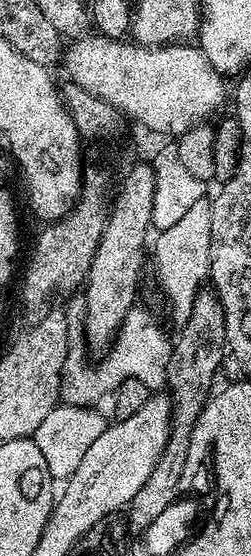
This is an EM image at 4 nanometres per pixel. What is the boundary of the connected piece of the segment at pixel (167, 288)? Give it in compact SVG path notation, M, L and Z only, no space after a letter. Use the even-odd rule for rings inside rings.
M203 199L193 204L181 220L177 220L169 229L159 232L152 241L152 261L158 272L158 285L174 312L175 326L186 324L188 315L192 315L192 303L196 295L203 292L210 276L210 244L212 243L212 211L210 201Z

